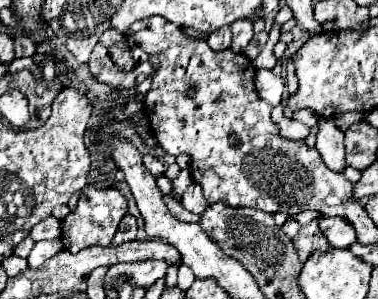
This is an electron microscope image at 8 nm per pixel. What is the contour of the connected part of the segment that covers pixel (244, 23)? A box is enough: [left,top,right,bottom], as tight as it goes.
[232,20,254,52]

